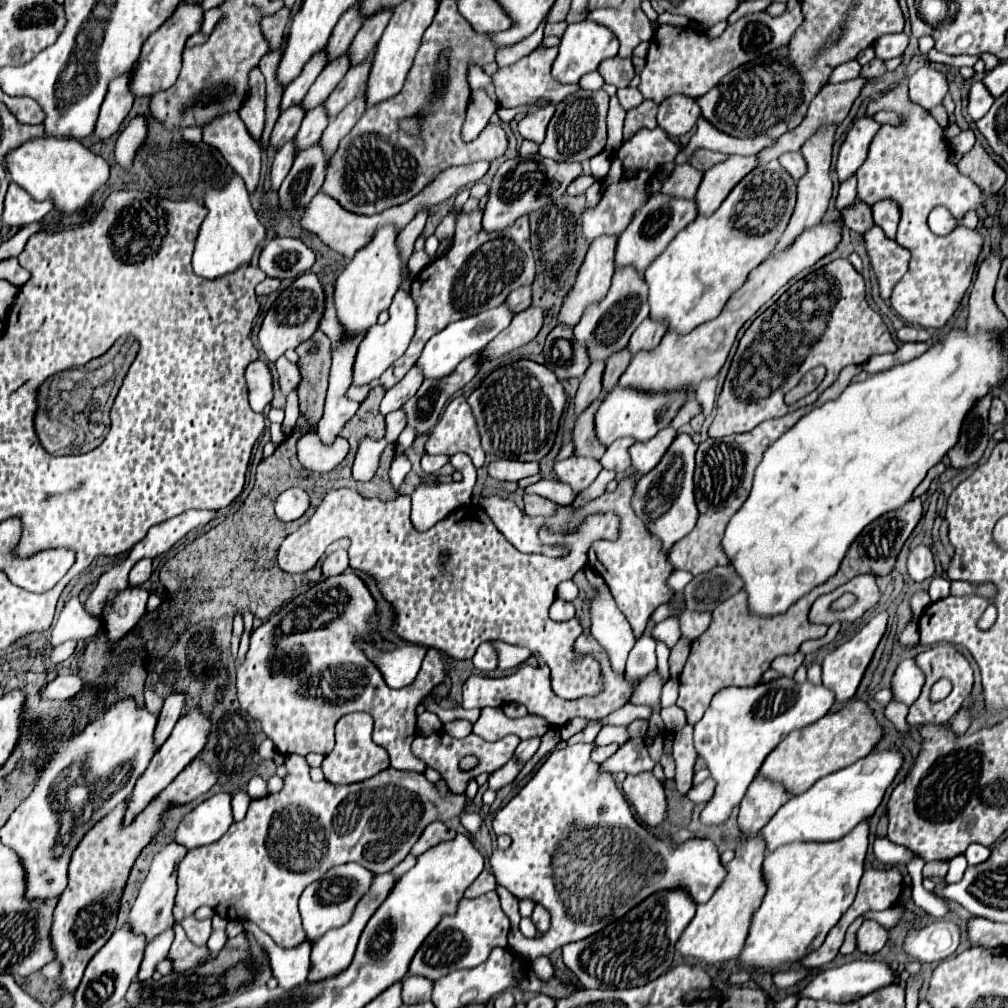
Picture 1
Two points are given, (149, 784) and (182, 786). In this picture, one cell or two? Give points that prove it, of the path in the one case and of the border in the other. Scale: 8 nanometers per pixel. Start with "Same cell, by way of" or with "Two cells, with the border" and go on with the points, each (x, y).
Two cells, with the border (134, 821), (136, 816), (141, 814), (146, 809), (146, 806), (152, 800), (155, 800), (160, 795), (160, 792), (165, 790), (190, 762), (196, 759)

